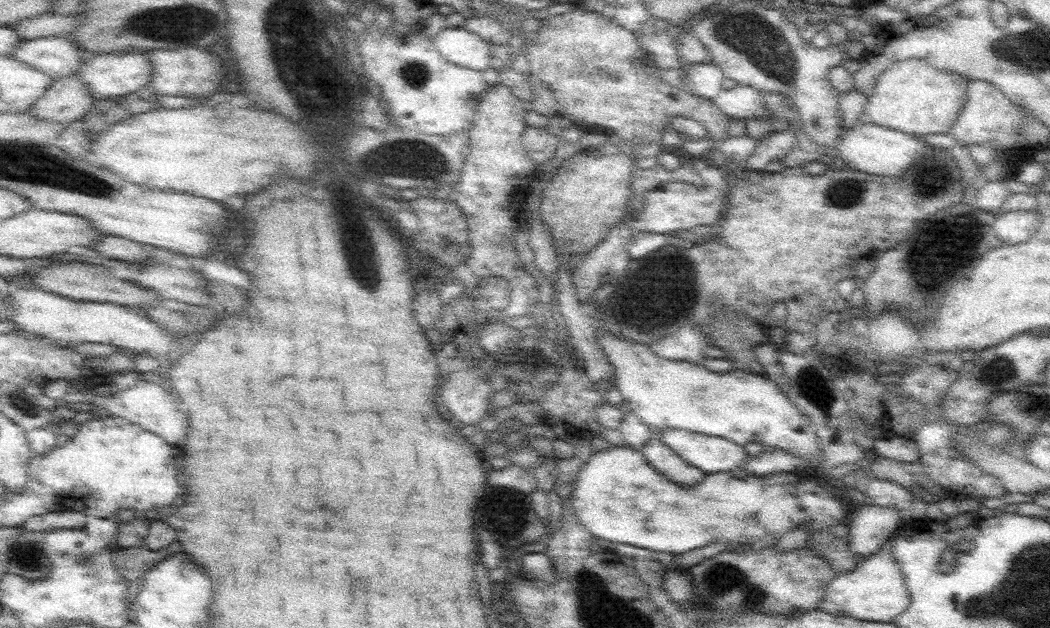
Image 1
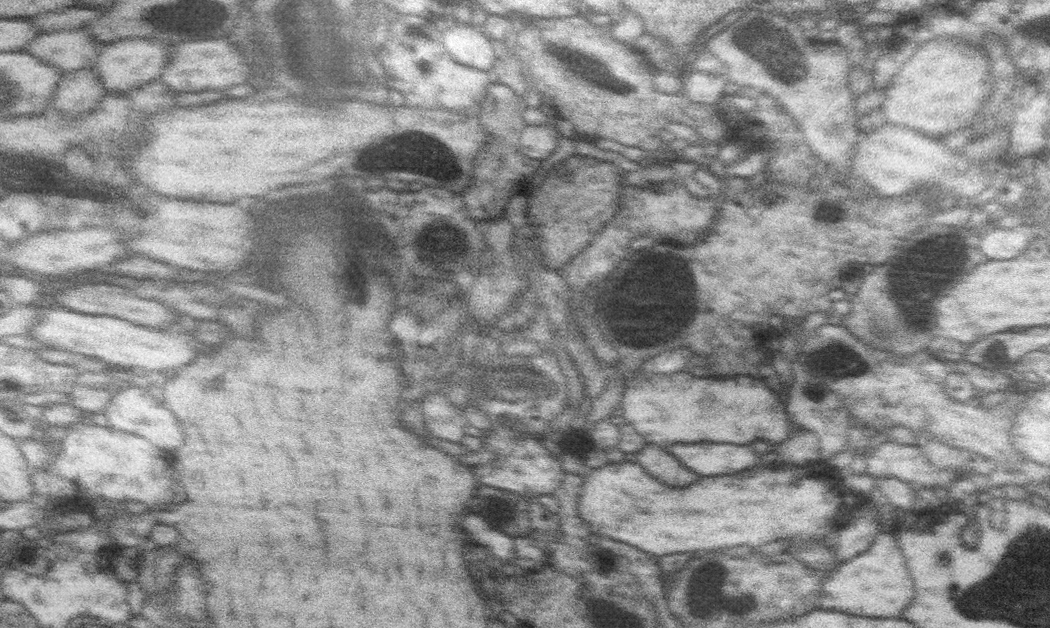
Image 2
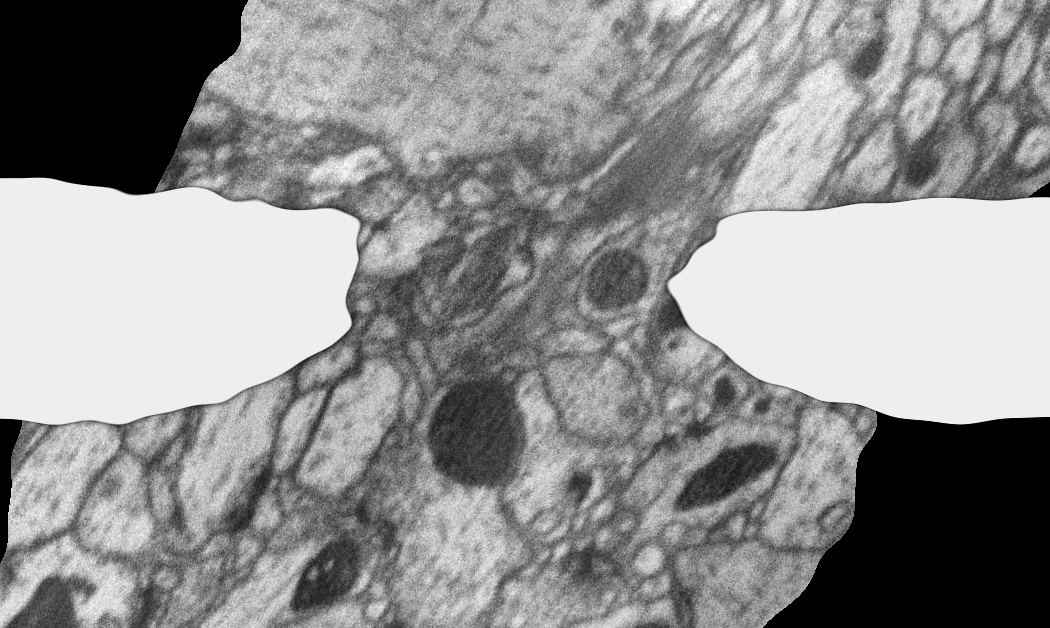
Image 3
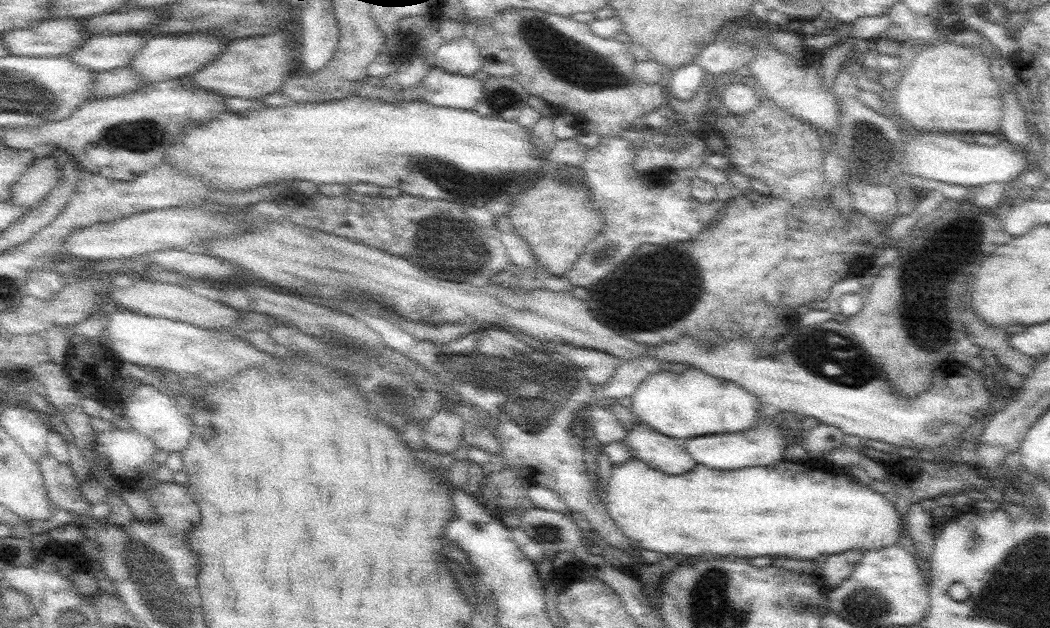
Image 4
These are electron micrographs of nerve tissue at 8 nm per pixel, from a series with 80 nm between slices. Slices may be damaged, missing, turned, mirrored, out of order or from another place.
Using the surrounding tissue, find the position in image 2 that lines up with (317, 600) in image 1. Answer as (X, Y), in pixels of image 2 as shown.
(323, 588)

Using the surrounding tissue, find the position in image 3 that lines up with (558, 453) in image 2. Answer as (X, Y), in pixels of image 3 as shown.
(399, 274)

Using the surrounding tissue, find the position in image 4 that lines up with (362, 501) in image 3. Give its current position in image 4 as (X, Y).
(760, 362)

